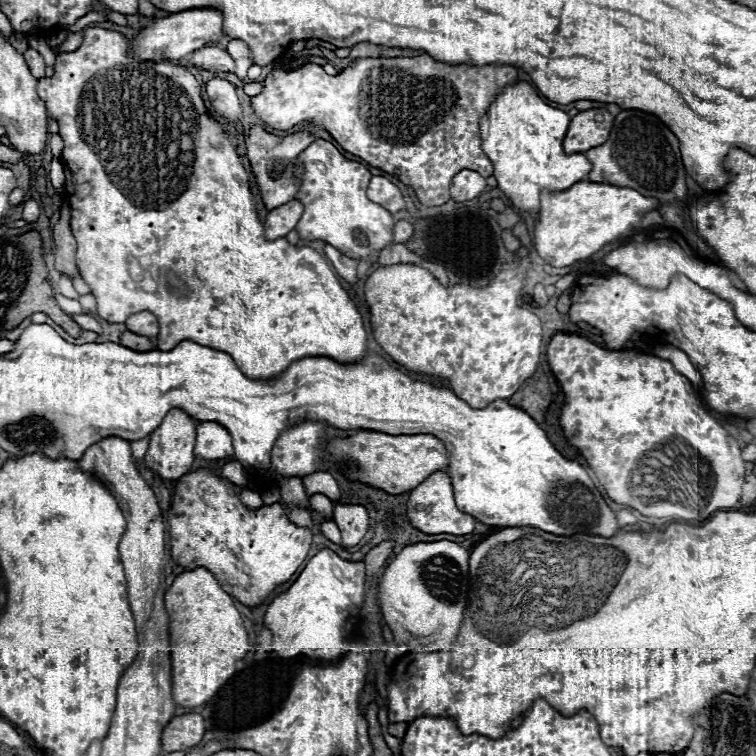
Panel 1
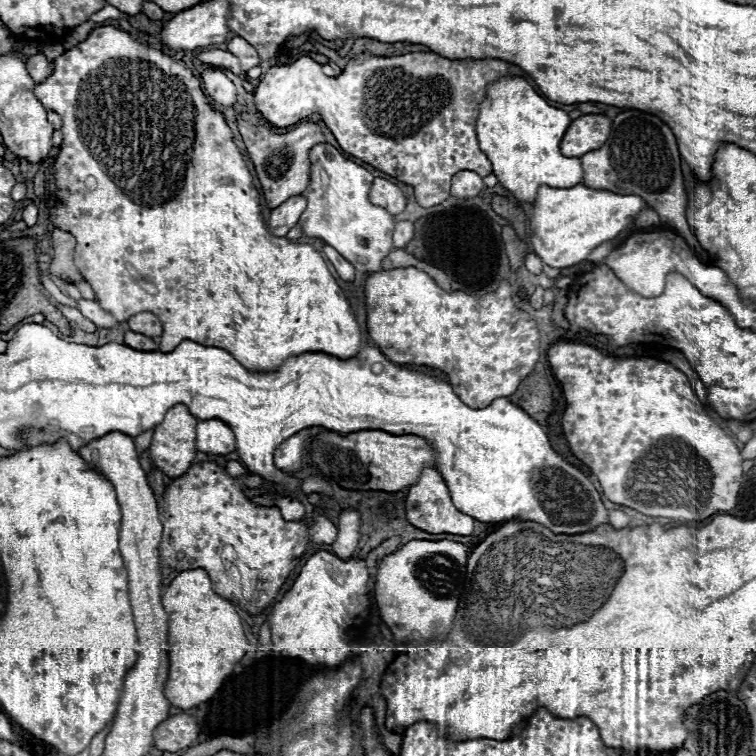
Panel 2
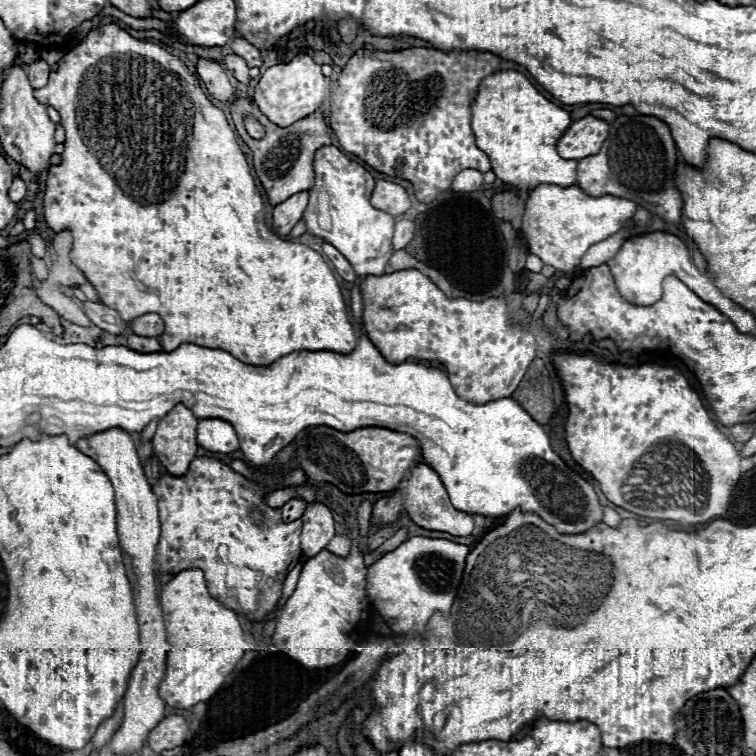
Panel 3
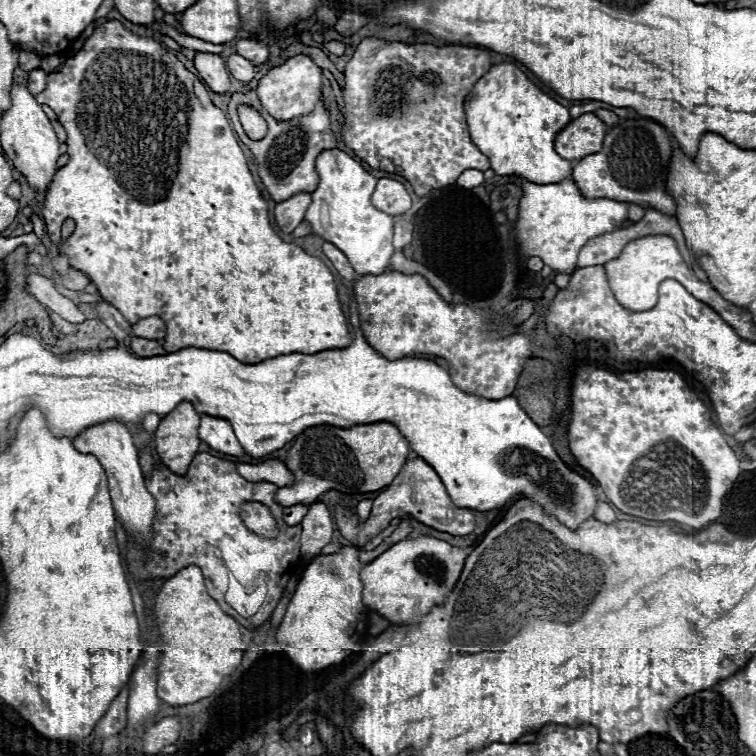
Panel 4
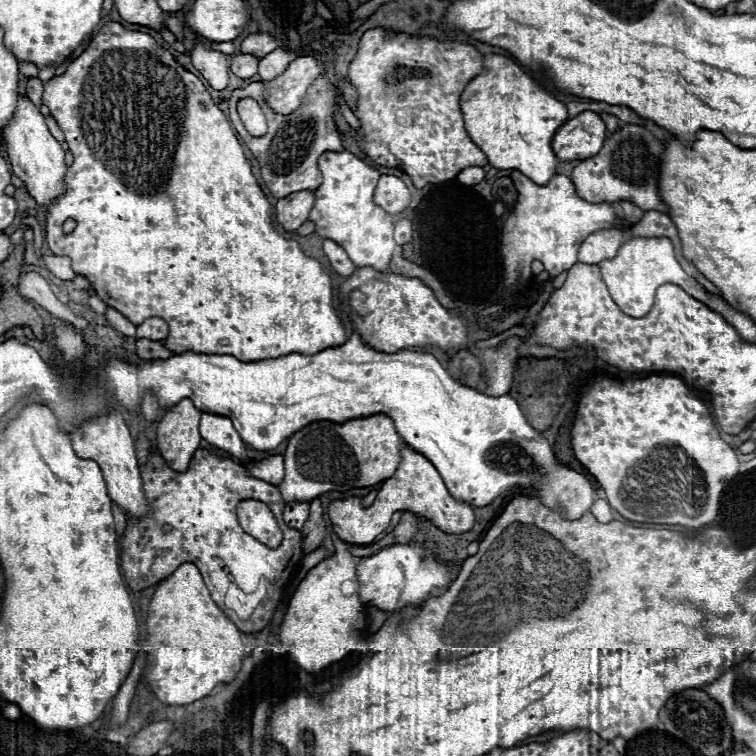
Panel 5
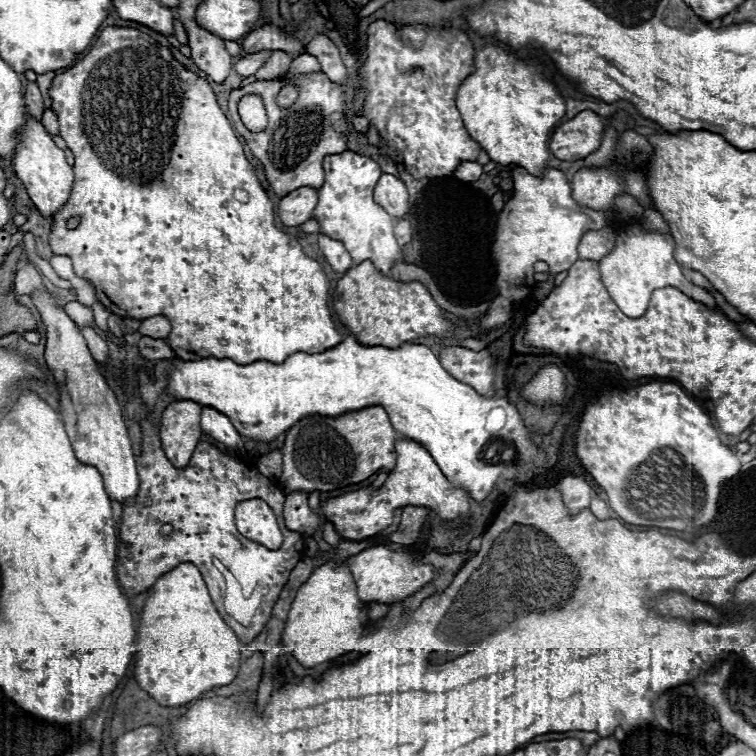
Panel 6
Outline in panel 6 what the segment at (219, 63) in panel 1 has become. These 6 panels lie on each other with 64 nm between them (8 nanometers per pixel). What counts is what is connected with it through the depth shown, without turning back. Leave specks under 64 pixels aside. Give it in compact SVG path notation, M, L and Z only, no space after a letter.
M262 50L262 52L254 52L254 54L244 54L242 58L236 60L236 66L234 68L236 68L236 72L240 76L252 76L252 74L256 74L256 70L260 66L266 64L266 60L270 58L272 52L274 50Z

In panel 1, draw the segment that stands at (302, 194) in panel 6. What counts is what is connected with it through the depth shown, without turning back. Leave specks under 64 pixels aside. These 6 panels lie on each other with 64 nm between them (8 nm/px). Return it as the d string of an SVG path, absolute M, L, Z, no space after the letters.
M290 200L274 210L270 210L270 214L266 216L264 228L266 228L266 238L268 240L276 240L286 236L300 220L304 212L304 206L300 200Z

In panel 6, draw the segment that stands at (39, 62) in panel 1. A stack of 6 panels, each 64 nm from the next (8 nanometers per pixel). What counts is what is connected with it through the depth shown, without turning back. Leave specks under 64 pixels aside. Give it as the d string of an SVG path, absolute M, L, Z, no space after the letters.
M30 82L30 84L26 86L24 100L26 100L28 114L40 122L40 120L42 120L42 112L44 112L44 100L42 100L42 94L40 94L36 82Z

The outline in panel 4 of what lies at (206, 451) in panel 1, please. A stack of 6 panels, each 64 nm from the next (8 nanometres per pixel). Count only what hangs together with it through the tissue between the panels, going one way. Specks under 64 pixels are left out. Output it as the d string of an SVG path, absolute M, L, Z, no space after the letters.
M202 416L200 422L200 440L206 442L210 448L232 454L232 456L242 456L244 448L240 446L232 424L224 418L214 418L214 416Z

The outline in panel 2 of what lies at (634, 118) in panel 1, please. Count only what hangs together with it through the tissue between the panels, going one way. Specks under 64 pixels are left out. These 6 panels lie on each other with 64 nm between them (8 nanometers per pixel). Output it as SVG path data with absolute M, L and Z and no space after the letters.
M626 110L612 120L612 134L600 150L588 152L582 158L582 184L592 190L610 190L616 194L640 196L648 208L656 210L662 224L676 230L690 248L698 248L686 224L686 192L682 182L680 154L672 130L654 114L640 110Z

